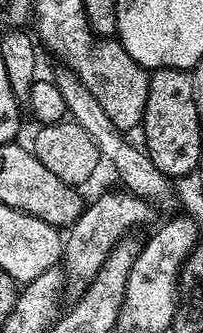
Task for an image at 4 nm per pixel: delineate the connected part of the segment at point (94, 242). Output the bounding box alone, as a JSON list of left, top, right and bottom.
[61,192,157,296]

